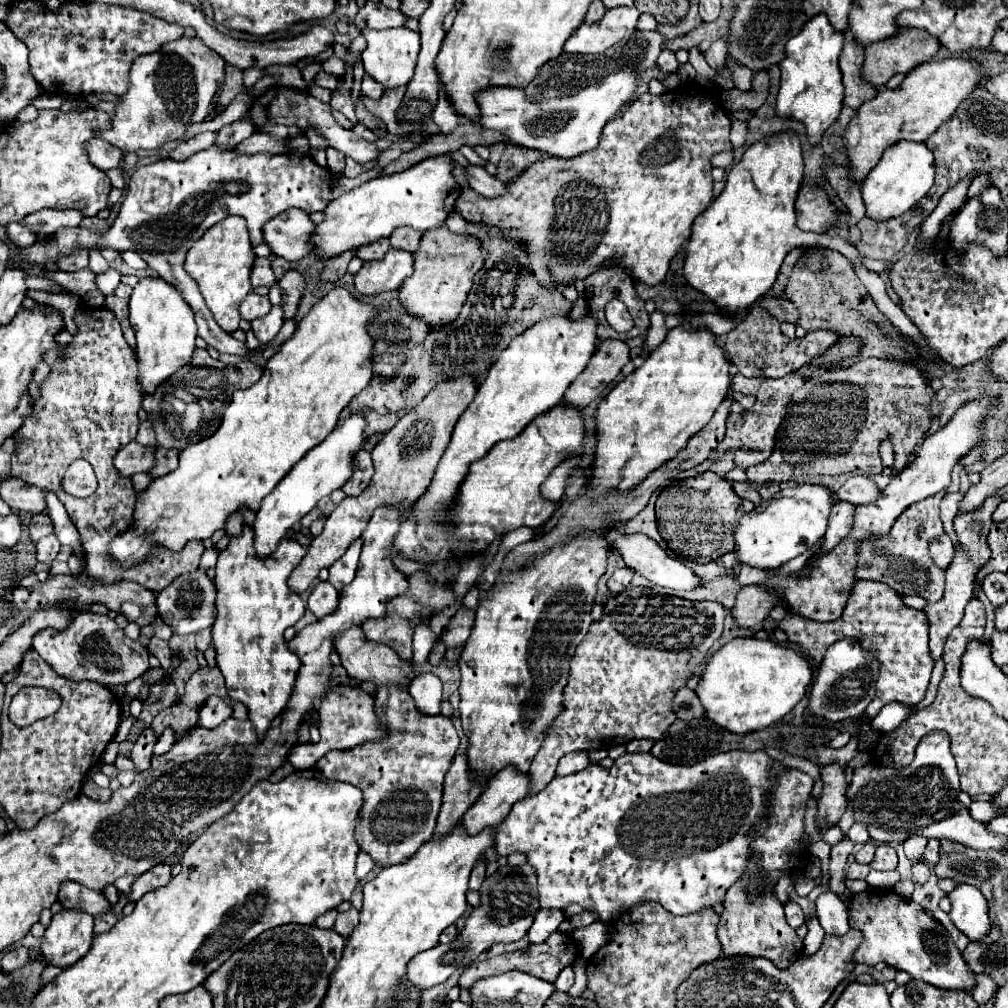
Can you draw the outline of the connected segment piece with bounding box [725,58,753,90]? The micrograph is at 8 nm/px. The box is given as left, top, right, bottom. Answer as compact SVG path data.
M727 58L725 66L731 70L733 82L735 82L735 86L737 86L739 90L749 90L749 88L751 88L751 76L753 76L753 72L751 72L747 66L735 62L733 58Z

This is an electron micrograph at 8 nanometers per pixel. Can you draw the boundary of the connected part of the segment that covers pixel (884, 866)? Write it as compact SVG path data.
M879 844L875 850L875 858L871 862L873 870L895 870L897 868L897 852L889 844Z

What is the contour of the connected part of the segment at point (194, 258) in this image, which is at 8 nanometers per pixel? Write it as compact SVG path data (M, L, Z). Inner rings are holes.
M229 216L223 222L211 226L187 252L185 270L199 284L209 310L225 332L233 332L239 328L239 304L253 290L249 278L253 262L255 252L249 240L247 222L241 216Z

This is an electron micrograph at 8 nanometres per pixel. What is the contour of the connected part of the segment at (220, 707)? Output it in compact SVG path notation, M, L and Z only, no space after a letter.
M211 696L211 700L207 700L207 704L203 704L203 708L199 708L199 724L203 728L215 728L227 716L231 716L231 712L233 712L231 704L223 702L217 696Z

